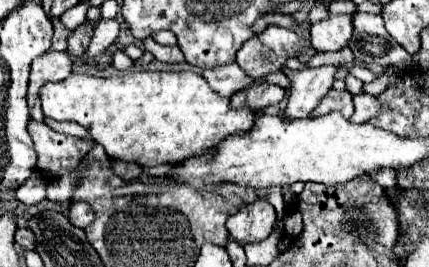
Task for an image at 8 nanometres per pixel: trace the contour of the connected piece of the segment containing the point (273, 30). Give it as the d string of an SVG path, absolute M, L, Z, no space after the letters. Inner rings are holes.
M267 26L261 34L255 34L237 52L237 64L251 76L261 78L269 72L281 70L287 56L301 54L303 40L287 28Z

